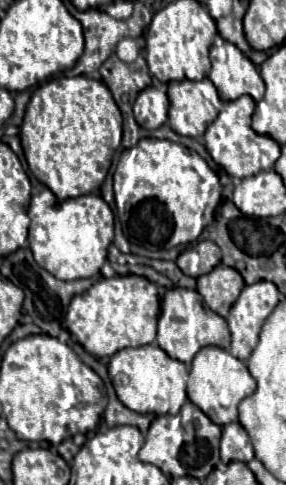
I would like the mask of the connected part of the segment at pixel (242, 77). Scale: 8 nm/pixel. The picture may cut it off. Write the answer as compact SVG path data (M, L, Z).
M230 42L210 48L212 70L208 78L216 84L222 100L236 100L244 94L256 102L264 96L264 82L256 66Z

